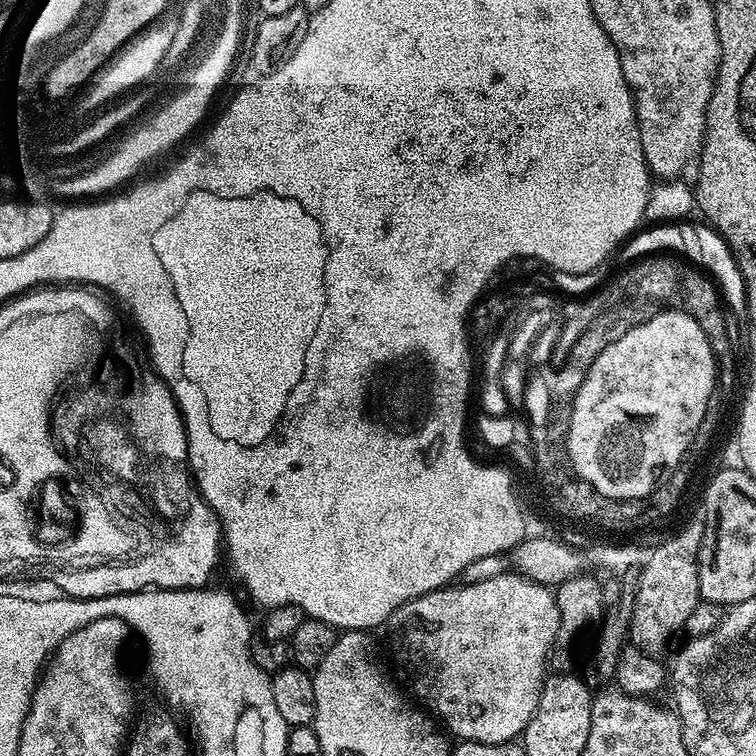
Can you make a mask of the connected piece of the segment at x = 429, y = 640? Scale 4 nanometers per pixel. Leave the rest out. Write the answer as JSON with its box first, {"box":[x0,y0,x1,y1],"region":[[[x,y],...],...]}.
{"box":[386,574,560,744],"region":[[[519,574],[495,576],[473,584],[461,583],[460,588],[456,587],[435,588],[393,610],[386,629],[392,635],[396,660],[408,675],[408,684],[421,700],[419,703],[429,713],[440,715],[444,719],[443,727],[453,737],[483,744],[515,741],[538,706],[546,679],[544,663],[548,652],[550,656],[553,651],[560,629],[553,589]]]}

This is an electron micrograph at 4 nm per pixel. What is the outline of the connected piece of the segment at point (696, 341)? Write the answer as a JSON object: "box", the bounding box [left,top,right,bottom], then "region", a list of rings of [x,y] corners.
{"box":[566,310,718,500],"region":[[[660,310],[657,316],[652,316],[649,320],[644,320],[641,324],[633,323],[628,331],[623,332],[610,346],[602,350],[593,365],[586,374],[585,381],[581,388],[576,392],[572,406],[573,417],[570,418],[569,434],[566,439],[568,445],[567,463],[575,472],[575,475],[592,487],[593,492],[612,500],[641,500],[649,497],[656,486],[661,483],[676,468],[685,463],[684,455],[689,455],[691,440],[694,438],[698,424],[702,422],[703,415],[707,412],[707,402],[710,401],[712,391],[716,388],[718,365],[714,354],[710,350],[710,342],[698,326],[698,322],[690,314],[677,312],[675,310]]]}

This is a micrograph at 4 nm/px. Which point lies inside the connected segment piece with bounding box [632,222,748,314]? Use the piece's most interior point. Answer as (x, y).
(701, 244)

